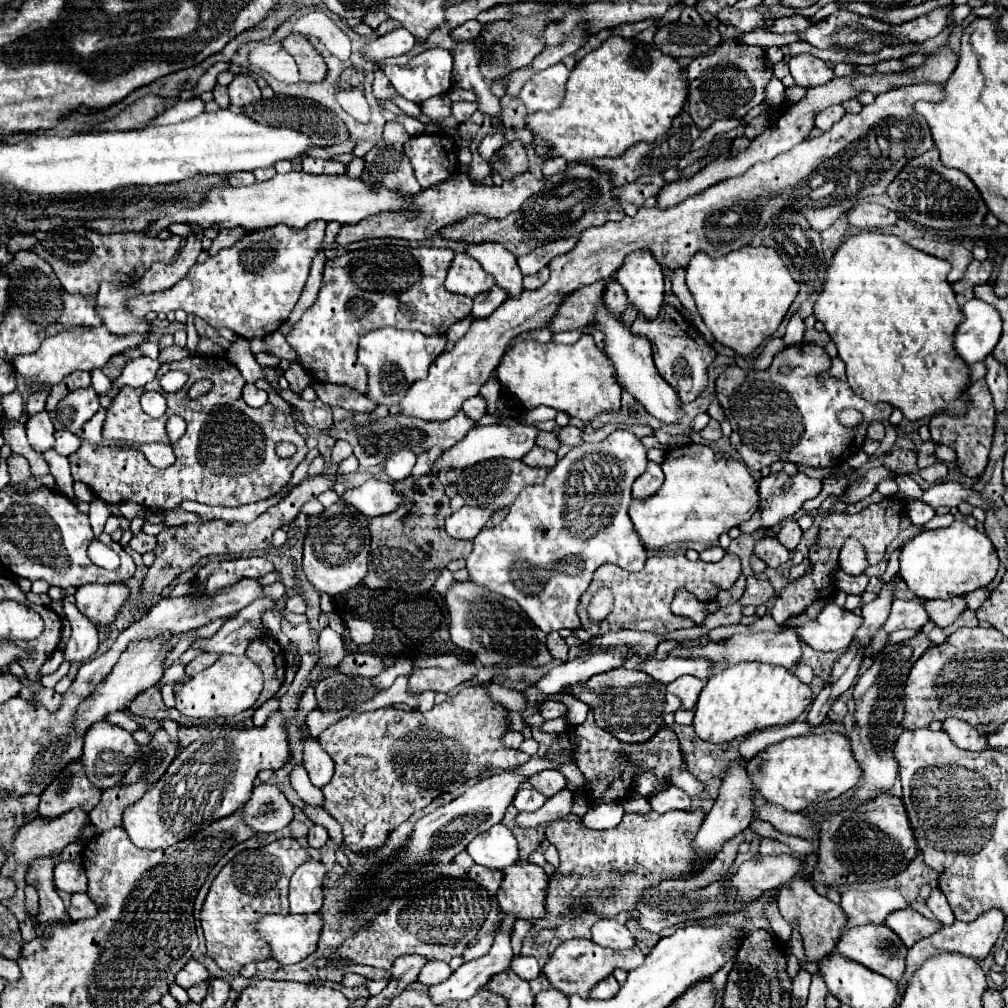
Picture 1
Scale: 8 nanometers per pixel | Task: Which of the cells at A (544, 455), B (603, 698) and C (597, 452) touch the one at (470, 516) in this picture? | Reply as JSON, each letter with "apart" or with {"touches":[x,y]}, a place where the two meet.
{"A":"apart","B":"apart","C":{"touches":[479,531]}}

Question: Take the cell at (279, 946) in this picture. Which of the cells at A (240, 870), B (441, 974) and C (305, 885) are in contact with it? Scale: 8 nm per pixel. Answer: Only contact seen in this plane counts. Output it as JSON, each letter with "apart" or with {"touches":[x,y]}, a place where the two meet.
{"A":{"touches":[259,935]},"B":"apart","C":{"touches":[301,913]}}

